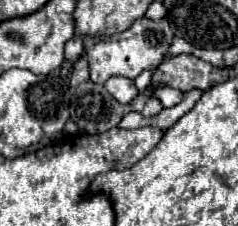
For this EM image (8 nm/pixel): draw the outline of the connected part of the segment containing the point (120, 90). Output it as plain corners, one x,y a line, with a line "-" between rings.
112,76
110,80
106,80
106,90
120,102
120,104
128,104
136,98
138,90
134,86
134,80
130,78
120,78
120,76

